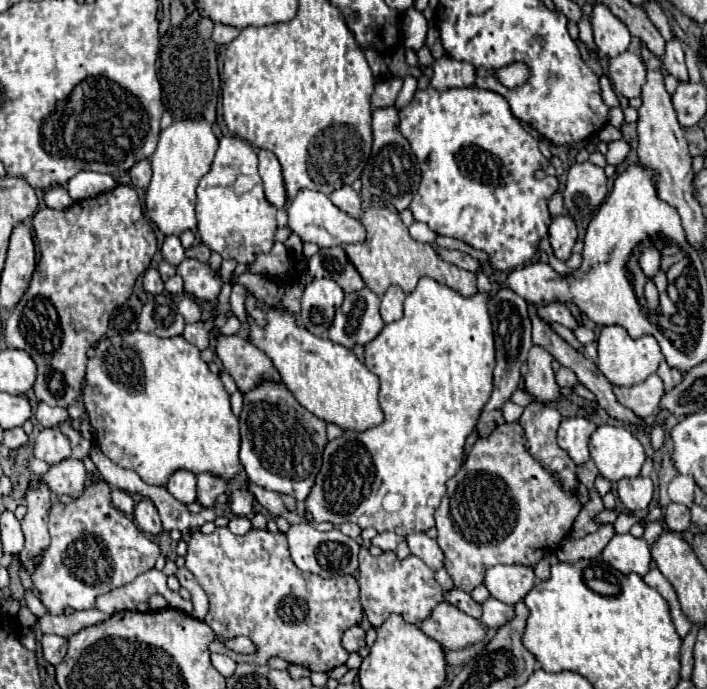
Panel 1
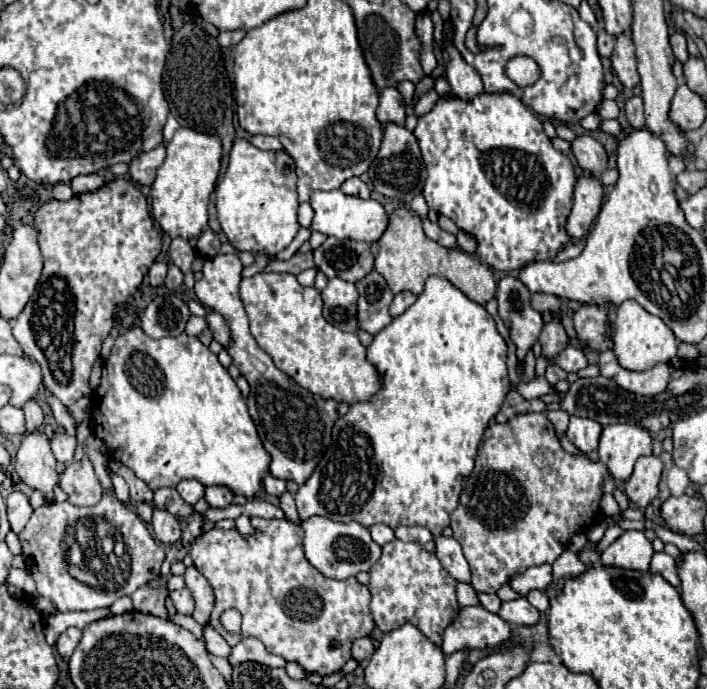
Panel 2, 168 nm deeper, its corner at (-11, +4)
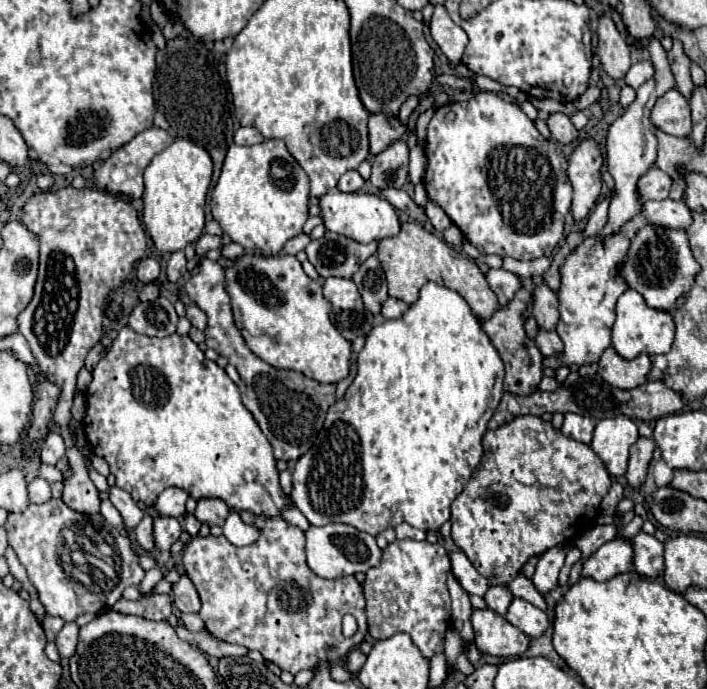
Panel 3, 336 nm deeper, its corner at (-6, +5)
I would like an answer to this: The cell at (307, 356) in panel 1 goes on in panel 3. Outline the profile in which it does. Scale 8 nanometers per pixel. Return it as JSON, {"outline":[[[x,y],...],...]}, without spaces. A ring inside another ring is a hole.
{"outline":[[[245,253],[235,261],[237,265],[227,267],[227,291],[231,295],[235,325],[239,327],[249,349],[279,369],[299,371],[319,383],[339,383],[351,371],[351,341],[347,341],[329,321],[329,303],[321,293],[321,285],[309,279],[301,263],[295,257],[255,257],[253,253]]]}

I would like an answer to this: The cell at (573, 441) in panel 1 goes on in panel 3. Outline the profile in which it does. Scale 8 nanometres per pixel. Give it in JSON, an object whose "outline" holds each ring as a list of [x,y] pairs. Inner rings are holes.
{"outline":[[[567,413],[563,427],[561,427],[561,433],[575,439],[575,441],[589,445],[591,439],[593,439],[593,429],[595,429],[595,425],[589,417],[583,417],[583,415],[577,415],[577,413]]]}

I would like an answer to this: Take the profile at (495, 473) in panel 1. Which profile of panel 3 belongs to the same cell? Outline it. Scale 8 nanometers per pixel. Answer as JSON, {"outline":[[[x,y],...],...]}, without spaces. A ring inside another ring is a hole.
{"outline":[[[519,415],[515,417],[513,421],[501,425],[499,429],[495,431],[487,431],[485,437],[483,437],[483,459],[479,463],[479,467],[473,471],[471,479],[467,481],[467,487],[461,491],[461,495],[453,501],[451,505],[451,537],[455,541],[455,545],[467,555],[467,559],[473,563],[473,567],[489,581],[489,585],[509,585],[521,571],[521,567],[527,563],[529,557],[533,555],[543,555],[545,551],[565,543],[565,541],[571,541],[571,539],[577,539],[585,533],[587,527],[591,527],[591,523],[595,521],[595,517],[599,515],[599,505],[601,505],[601,499],[607,495],[611,487],[611,477],[607,473],[607,469],[603,467],[603,461],[595,455],[595,451],[585,445],[585,443],[579,443],[575,439],[569,439],[565,437],[561,431],[555,431],[551,427],[551,423],[543,421],[541,417],[537,415]]]}

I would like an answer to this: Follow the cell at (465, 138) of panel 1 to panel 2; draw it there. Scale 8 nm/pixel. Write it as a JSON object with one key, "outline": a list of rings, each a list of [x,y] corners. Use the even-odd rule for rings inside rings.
{"outline":[[[486,92],[470,100],[442,96],[432,112],[418,118],[414,136],[428,172],[422,190],[428,208],[448,216],[460,230],[474,236],[476,254],[484,264],[502,272],[520,270],[538,260],[554,260],[564,244],[568,244],[566,218],[576,184],[574,166],[568,156],[554,150],[542,122],[516,96]]]}

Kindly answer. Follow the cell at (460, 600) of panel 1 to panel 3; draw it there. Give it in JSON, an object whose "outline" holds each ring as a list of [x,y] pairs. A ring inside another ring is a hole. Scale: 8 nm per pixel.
{"outline":[[[497,585],[497,587],[491,587],[491,589],[485,593],[483,599],[485,599],[485,603],[487,603],[489,609],[493,609],[493,611],[499,613],[499,615],[505,615],[505,611],[507,611],[513,595],[509,593],[507,587]]]}

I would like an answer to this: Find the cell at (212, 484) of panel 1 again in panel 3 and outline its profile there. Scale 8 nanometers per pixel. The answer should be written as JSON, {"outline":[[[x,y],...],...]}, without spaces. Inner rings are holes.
{"outline":[[[199,499],[195,517],[207,525],[223,525],[229,515],[229,507],[223,499]]]}

